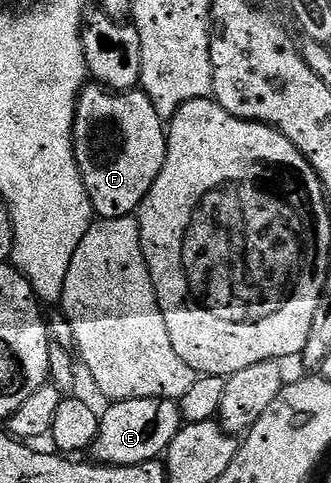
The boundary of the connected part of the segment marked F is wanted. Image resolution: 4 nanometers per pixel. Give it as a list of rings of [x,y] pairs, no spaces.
[[[86,84],[81,91],[75,111],[73,150],[85,190],[93,204],[94,214],[98,218],[132,217],[140,210],[155,179],[159,179],[159,171],[163,171],[163,163],[167,159],[168,142],[166,122],[155,111],[146,93],[140,91],[114,93],[103,85]]]

